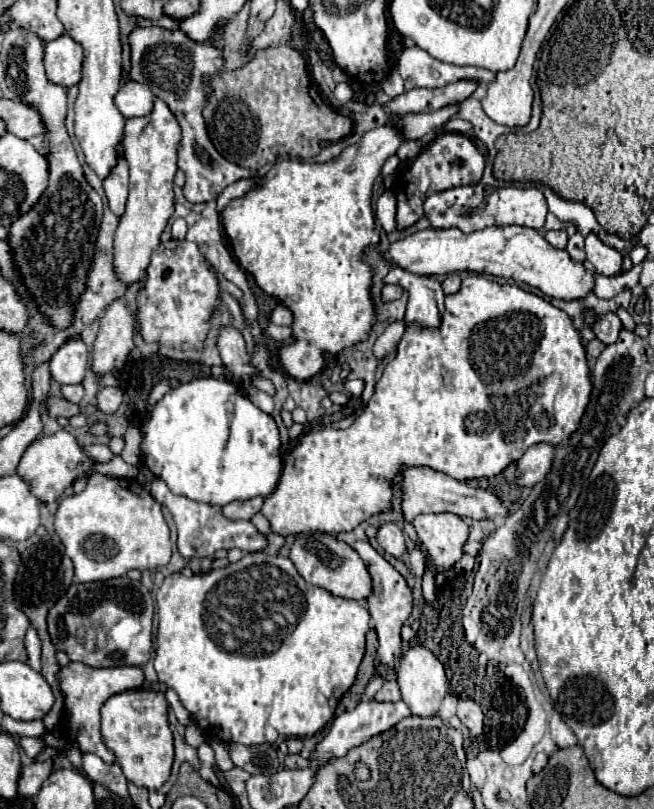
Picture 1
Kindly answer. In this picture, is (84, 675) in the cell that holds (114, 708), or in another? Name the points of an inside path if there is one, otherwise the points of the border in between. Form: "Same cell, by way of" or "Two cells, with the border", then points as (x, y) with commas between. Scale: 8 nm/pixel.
Two cells, with the border (115, 763), (114, 753), (110, 752), (110, 749), (106, 748), (106, 745), (102, 742), (100, 708), (114, 694), (146, 686)

